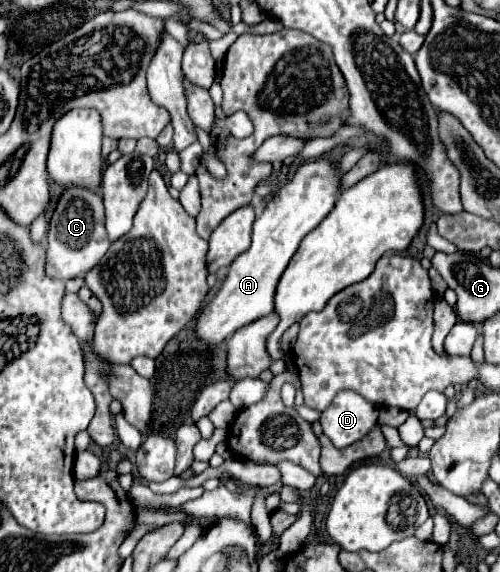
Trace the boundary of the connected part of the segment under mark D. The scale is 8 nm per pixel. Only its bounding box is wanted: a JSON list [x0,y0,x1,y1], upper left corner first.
[321,391,379,449]

